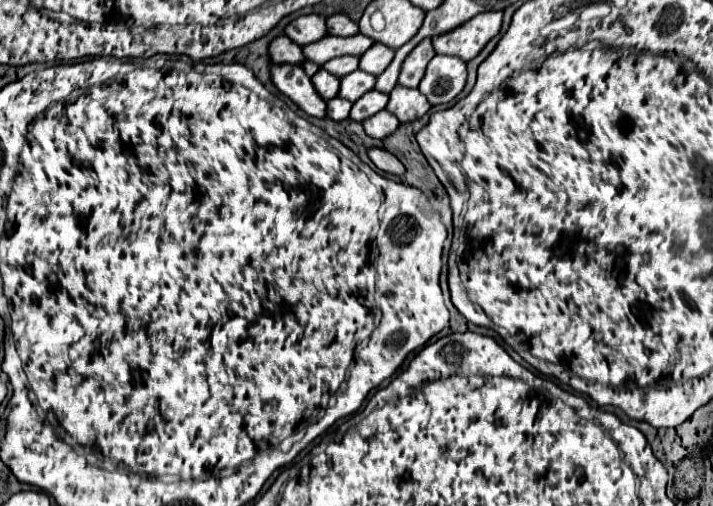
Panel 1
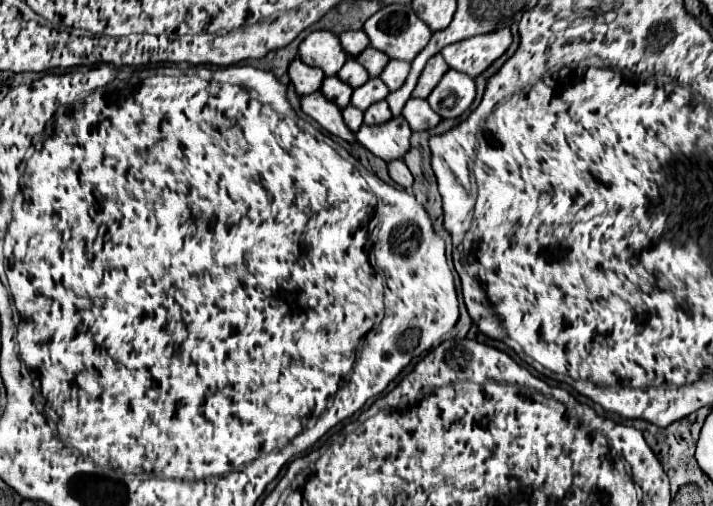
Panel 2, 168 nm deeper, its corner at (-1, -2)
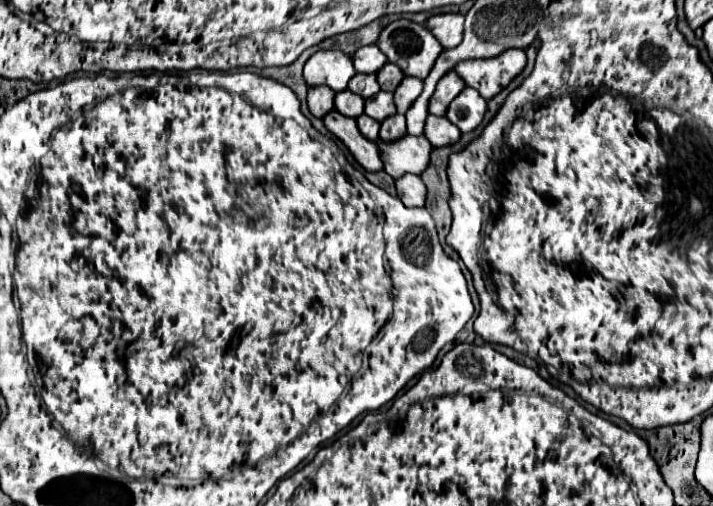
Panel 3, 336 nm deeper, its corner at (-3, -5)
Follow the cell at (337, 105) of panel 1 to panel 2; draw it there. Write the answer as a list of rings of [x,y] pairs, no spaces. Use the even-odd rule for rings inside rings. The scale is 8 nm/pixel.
[[[351,105],[351,107],[345,107],[341,113],[343,113],[343,119],[345,119],[345,125],[347,125],[353,133],[357,133],[359,127],[361,127],[361,123],[363,123],[363,111]]]

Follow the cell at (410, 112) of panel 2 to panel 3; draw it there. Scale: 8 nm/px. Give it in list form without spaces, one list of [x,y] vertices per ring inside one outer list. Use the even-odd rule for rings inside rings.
[[[429,116],[425,124],[425,136],[433,146],[451,146],[461,138],[461,132],[447,118]]]

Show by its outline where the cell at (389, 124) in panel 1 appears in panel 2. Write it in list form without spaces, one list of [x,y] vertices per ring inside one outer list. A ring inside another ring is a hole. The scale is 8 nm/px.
[[[393,117],[389,123],[363,125],[355,137],[373,155],[381,157],[383,161],[393,161],[401,159],[409,149],[411,129],[403,117]]]

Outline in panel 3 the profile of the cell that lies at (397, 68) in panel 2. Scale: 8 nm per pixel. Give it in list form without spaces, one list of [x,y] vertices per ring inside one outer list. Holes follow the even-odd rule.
[[[403,78],[403,82],[397,86],[395,90],[395,106],[399,114],[407,112],[407,106],[411,106],[411,102],[415,102],[415,98],[419,98],[419,94],[423,92],[423,82],[417,78]]]

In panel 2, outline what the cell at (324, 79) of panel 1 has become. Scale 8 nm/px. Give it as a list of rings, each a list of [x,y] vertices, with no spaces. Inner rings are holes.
[[[335,75],[333,77],[325,77],[325,83],[321,85],[321,91],[339,109],[349,105],[349,99],[351,99],[351,93],[353,93],[353,89],[347,83],[343,83],[339,77],[335,77]]]

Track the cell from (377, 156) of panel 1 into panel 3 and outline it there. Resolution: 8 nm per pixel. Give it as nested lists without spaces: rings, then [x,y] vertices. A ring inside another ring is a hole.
[[[405,174],[403,178],[399,178],[395,182],[395,186],[397,186],[399,200],[403,200],[407,208],[421,208],[421,206],[425,206],[427,188],[425,188],[425,184],[423,184],[423,180],[419,176]]]

